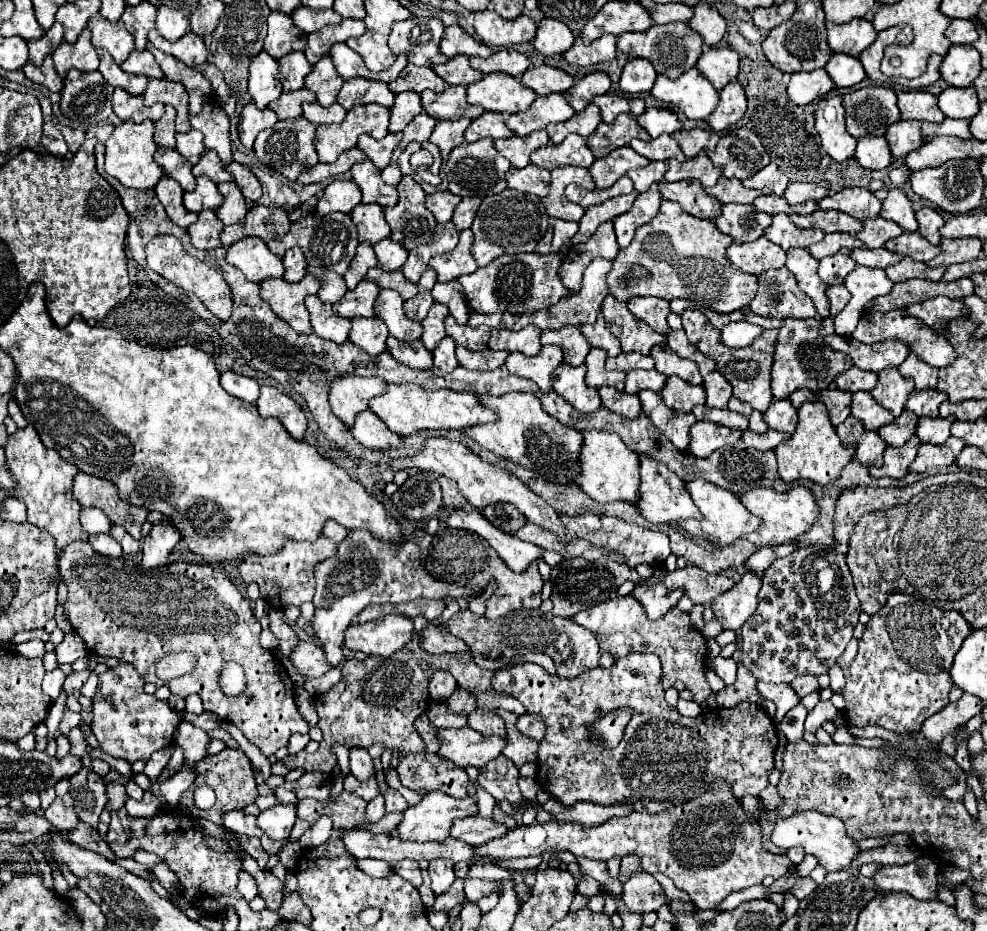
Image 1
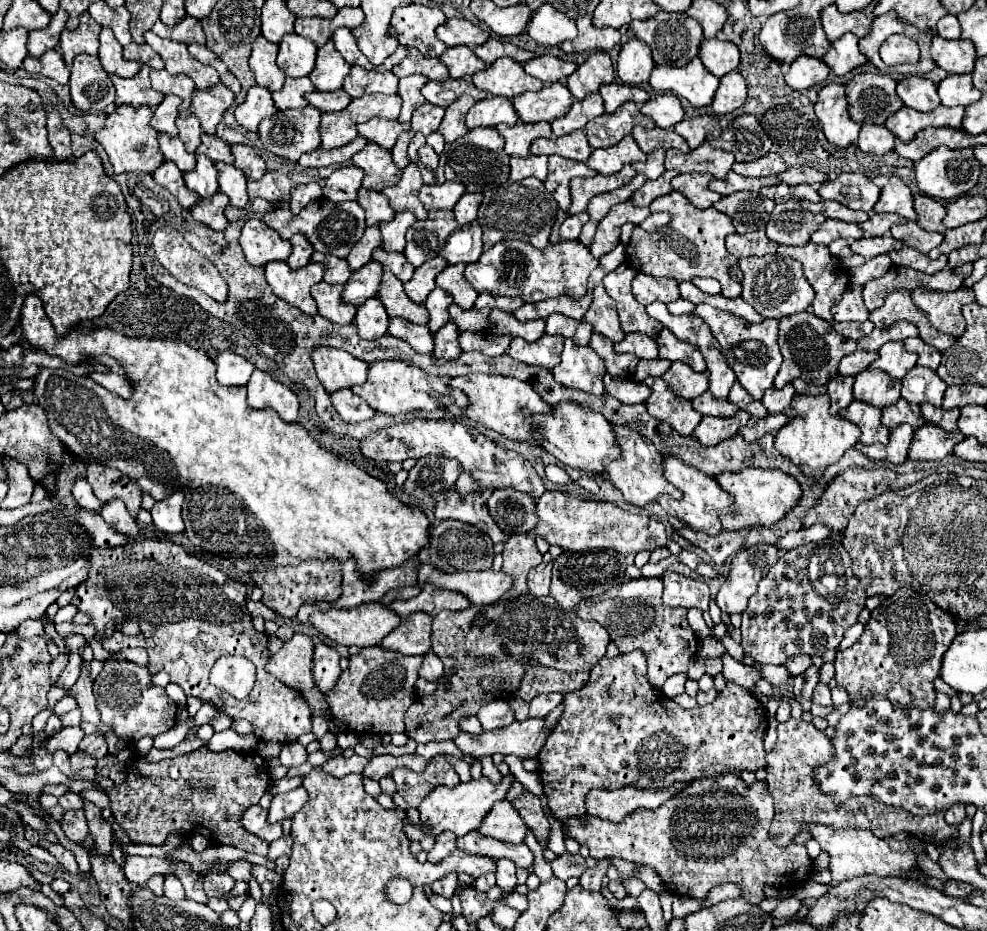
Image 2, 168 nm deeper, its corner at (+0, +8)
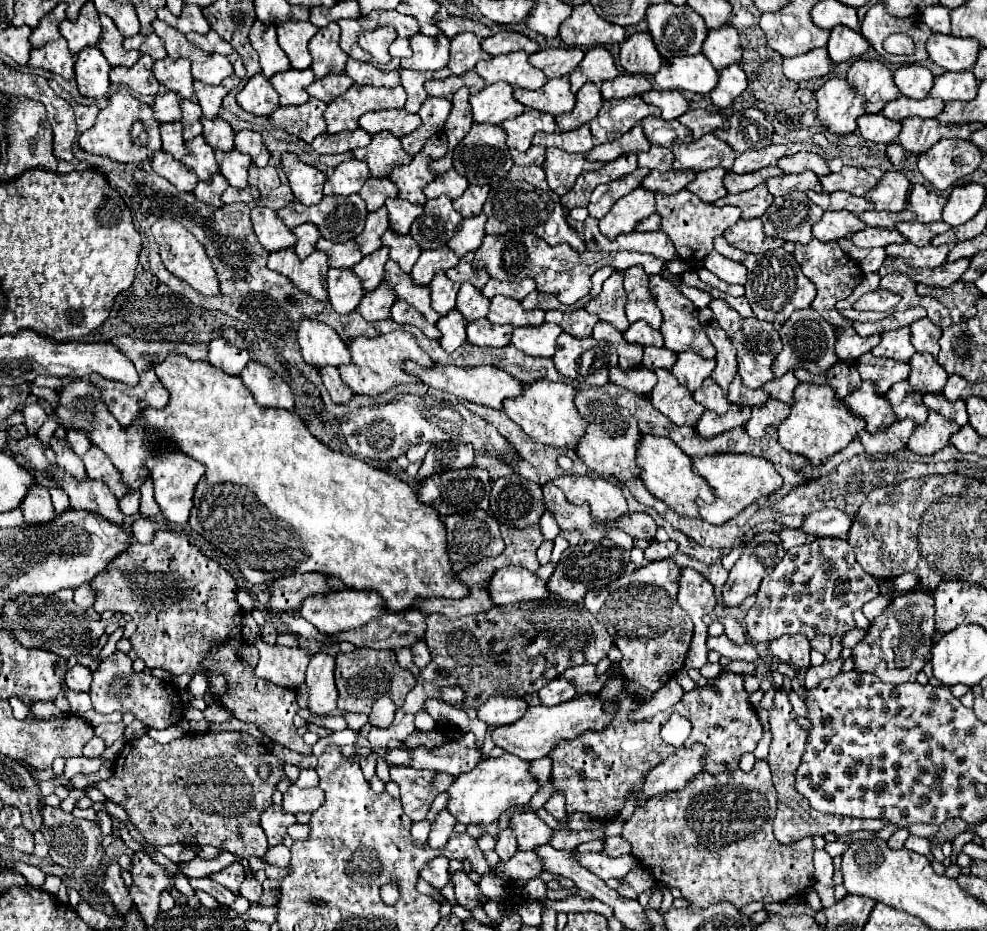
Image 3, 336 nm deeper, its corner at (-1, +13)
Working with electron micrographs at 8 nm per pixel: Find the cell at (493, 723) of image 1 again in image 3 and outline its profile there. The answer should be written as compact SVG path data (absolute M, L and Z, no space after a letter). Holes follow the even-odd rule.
M488 697L484 705L478 707L478 719L488 725L508 725L518 721L528 709L524 699L518 697Z

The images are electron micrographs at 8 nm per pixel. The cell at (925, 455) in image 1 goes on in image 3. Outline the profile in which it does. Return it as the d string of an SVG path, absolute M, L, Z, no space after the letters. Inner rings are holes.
M930 411L926 423L922 423L914 429L906 447L916 455L932 455L932 453L940 451L944 445L948 445L950 435L956 433L958 429L960 427L954 421L942 417L940 413Z

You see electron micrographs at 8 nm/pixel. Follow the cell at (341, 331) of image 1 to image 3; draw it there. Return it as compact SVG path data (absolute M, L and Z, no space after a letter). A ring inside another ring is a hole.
M328 269L328 293L336 313L350 313L364 297L364 289L352 269Z

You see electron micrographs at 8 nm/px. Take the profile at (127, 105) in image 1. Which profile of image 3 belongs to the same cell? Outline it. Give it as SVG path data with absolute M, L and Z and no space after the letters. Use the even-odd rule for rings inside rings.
M142 55L134 67L112 67L110 81L140 95L156 95L160 91L160 83L152 73L152 63L154 59L150 55Z

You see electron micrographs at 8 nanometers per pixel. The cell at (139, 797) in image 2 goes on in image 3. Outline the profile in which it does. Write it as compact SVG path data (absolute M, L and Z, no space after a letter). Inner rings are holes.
M236 731L206 733L206 735L188 733L166 745L156 743L148 735L140 739L132 739L120 751L114 763L112 777L96 783L94 787L98 787L110 801L122 805L130 821L136 825L136 829L146 837L146 841L154 845L174 845L174 843L192 845L192 847L214 845L244 859L252 855L264 857L268 849L268 841L260 827L260 815L272 805L272 793L276 791L276 785L284 779L284 765L256 739L248 739L250 751L240 753L236 749L236 741L240 739L244 741L244 737L246 737L244 733L236 733ZM262 763L268 763L272 767L272 775L268 781L262 781L258 777L258 767Z

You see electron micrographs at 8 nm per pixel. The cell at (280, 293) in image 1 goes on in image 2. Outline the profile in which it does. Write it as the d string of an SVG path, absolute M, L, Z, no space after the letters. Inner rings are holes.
M269 262L265 266L265 278L273 288L273 294L277 294L281 300L299 308L303 314L317 314L317 306L309 290L323 280L323 264L309 262L301 270L291 270L287 262Z

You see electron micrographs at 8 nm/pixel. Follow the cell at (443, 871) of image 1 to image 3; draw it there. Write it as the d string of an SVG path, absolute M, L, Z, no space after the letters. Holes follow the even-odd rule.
M442 809L436 815L434 823L432 823L432 831L430 831L430 837L428 837L428 845L434 847L434 849L440 849L442 845L446 845L450 833L454 829L454 825L456 825L456 821L454 821L452 813L448 809Z

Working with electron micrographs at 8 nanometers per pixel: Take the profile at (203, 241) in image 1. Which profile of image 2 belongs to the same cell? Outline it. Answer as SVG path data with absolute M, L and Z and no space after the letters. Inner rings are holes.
M217 192L215 198L211 198L211 200L201 198L197 202L197 206L193 206L191 216L193 216L193 220L209 226L211 230L223 232L227 228L227 222L225 222L225 216L223 216L223 210L225 210L227 204L229 204L229 200L225 198L225 194Z

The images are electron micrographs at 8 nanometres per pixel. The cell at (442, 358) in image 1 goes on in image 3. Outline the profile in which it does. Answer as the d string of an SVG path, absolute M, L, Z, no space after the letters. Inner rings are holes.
M452 309L448 315L440 317L436 327L442 331L440 345L446 353L454 353L466 341L466 321L458 309Z

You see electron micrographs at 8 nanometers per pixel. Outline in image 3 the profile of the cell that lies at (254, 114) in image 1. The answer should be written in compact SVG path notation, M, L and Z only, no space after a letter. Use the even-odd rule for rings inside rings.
M262 73L250 77L246 87L236 95L236 101L244 111L252 115L270 115L280 107L278 93L274 93L274 87Z

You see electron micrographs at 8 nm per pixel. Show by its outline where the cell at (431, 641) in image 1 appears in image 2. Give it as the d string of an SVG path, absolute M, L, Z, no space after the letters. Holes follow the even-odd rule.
M415 612L403 618L401 626L383 638L381 646L401 654L427 654L431 652L431 622L429 614Z

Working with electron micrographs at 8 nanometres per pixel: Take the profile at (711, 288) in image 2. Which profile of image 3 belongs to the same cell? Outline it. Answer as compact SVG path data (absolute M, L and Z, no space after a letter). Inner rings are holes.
M652 275L650 277L650 287L652 287L652 295L654 299L658 301L658 307L662 309L664 313L664 321L662 321L662 335L664 335L664 347L672 349L672 351L696 351L698 355L706 357L706 359L712 359L716 355L716 349L714 345L710 343L704 327L700 325L698 321L698 309L694 309L692 301L686 299L672 283L664 281L660 275Z

